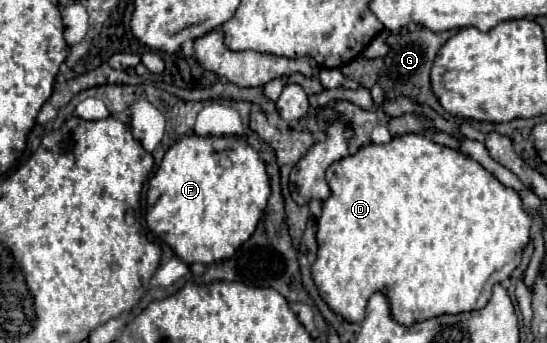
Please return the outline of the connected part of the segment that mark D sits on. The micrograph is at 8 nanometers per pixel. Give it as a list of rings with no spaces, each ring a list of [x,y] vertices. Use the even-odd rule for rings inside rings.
[[[411,133],[411,135],[401,135],[391,139],[391,143],[387,145],[365,145],[361,147],[355,155],[349,155],[341,161],[335,161],[329,169],[327,169],[327,183],[331,189],[331,197],[323,201],[323,213],[317,221],[317,259],[311,267],[311,277],[319,289],[321,299],[337,313],[341,315],[345,321],[349,323],[361,323],[365,319],[365,307],[367,307],[367,299],[373,293],[383,293],[387,295],[387,301],[391,305],[391,317],[405,325],[411,327],[413,323],[419,323],[423,319],[433,319],[439,315],[457,315],[457,313],[465,313],[465,311],[477,311],[483,309],[489,299],[491,299],[491,289],[495,283],[501,283],[505,279],[511,277],[511,273],[519,267],[521,263],[521,255],[523,249],[529,243],[529,227],[531,227],[531,217],[525,213],[521,197],[505,187],[503,183],[499,183],[491,173],[487,173],[477,161],[473,161],[471,157],[449,149],[445,145],[439,145],[435,141],[431,141],[429,137],[421,135],[421,133]]]

